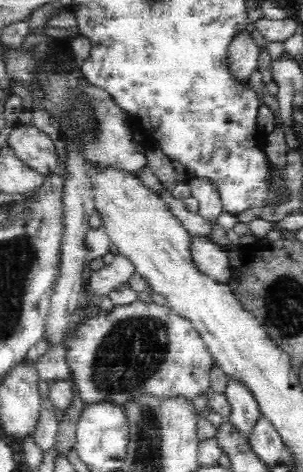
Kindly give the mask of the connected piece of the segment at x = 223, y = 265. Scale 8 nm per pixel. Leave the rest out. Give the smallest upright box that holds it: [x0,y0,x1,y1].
[188,236,231,284]

